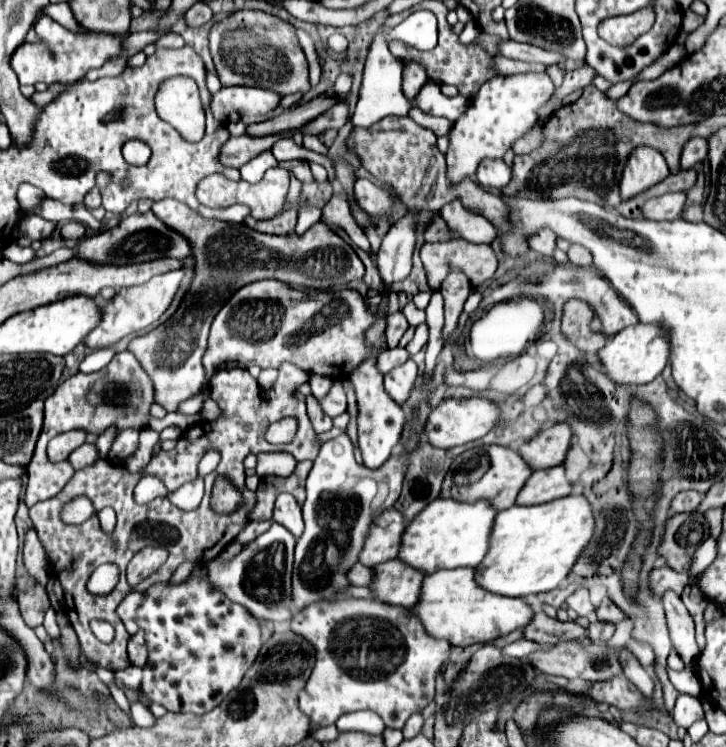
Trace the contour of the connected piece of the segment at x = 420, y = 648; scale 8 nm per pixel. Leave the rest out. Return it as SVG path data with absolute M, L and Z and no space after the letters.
M339 599L339 601L319 601L315 605L307 605L307 609L301 609L297 615L293 615L291 619L291 631L293 633L299 633L301 637L305 637L313 647L315 647L315 653L317 653L317 663L313 667L313 673L307 681L307 685L301 689L299 693L299 709L311 719L311 723L317 723L321 727L325 725L333 725L341 715L345 713L351 713L351 711L361 711L361 709L369 709L369 711L375 711L383 723L391 729L403 729L405 721L415 715L415 713L421 713L435 697L435 677L441 673L441 667L445 663L445 659L449 657L449 649L451 645L447 641L441 641L441 639L433 639L425 633L423 625L419 623L419 619L409 613L407 609L403 607L393 607L393 605L387 605L387 603L381 603L381 601L375 601L375 599Z

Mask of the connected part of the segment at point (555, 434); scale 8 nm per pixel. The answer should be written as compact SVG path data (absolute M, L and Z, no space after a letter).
M553 425L539 431L531 441L519 447L519 455L531 465L531 469L549 469L565 461L567 449L571 443L569 425Z

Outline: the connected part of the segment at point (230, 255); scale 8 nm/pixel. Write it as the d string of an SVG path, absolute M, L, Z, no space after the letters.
M175 199L153 203L151 211L173 231L183 235L191 245L195 261L195 277L177 311L157 329L135 337L129 351L139 359L141 367L153 381L155 401L165 411L175 411L177 405L197 395L205 385L201 357L207 349L207 335L213 317L223 303L229 301L235 289L257 279L279 279L295 287L333 289L345 287L353 279L363 279L365 267L351 245L347 245L323 221L311 225L303 235L267 235L249 229L245 223L225 223L205 219Z

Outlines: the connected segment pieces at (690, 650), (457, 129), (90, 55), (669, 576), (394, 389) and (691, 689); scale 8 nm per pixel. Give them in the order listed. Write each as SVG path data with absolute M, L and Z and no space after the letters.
M667 591L661 597L661 601L667 615L667 629L669 629L671 643L675 651L681 655L681 659L685 661L685 665L693 665L695 657L699 655L699 647L695 643L695 633L693 633L693 619L687 607L683 605L681 597L675 595L673 591Z
M517 73L507 77L493 77L479 87L479 93L469 99L467 113L453 123L449 133L447 175L451 183L459 183L477 171L483 157L501 159L505 151L537 121L537 109L547 103L553 93L553 81L547 73Z
M39 17L35 23L35 31L39 35L39 41L23 43L19 49L15 49L11 57L11 67L19 77L21 85L35 85L37 81L43 81L47 85L53 83L75 83L85 77L89 69L101 67L109 57L119 53L121 39L109 33L87 33L87 35L75 35L69 29L61 27L51 17Z
M659 567L649 573L649 589L651 593L659 599L667 589L673 589L675 593L681 593L683 587L687 585L687 575L677 573L671 567Z
M407 359L403 365L397 365L391 369L391 373L385 373L385 389L393 397L397 405L403 405L417 383L417 365L413 359Z
M667 667L667 675L679 693L687 693L687 695L695 695L695 697L701 693L701 681L699 681L695 669L685 667L681 671L673 671Z

